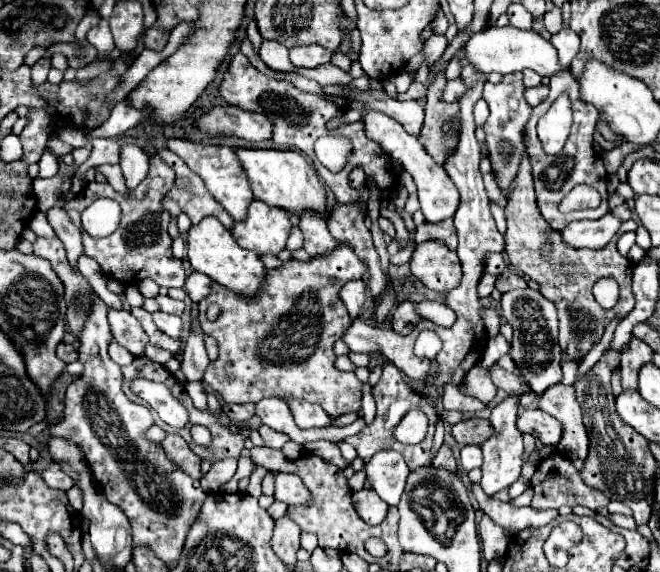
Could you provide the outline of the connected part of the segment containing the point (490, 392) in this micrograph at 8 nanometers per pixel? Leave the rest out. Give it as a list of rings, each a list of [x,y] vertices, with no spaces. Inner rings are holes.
[[[473,366],[469,372],[467,372],[467,378],[463,380],[463,384],[459,386],[459,390],[467,396],[473,396],[477,400],[481,400],[483,404],[489,404],[493,398],[495,398],[495,384],[491,382],[491,376],[489,376],[489,370],[485,368],[479,368],[479,366]]]

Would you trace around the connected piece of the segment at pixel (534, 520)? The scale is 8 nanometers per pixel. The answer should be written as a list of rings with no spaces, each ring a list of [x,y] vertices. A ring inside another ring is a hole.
[[[471,486],[471,492],[475,494],[479,508],[501,528],[509,530],[511,534],[517,534],[525,528],[541,528],[557,518],[557,510],[531,510],[531,508],[515,508],[507,502],[499,502],[491,496],[487,496],[481,486]]]

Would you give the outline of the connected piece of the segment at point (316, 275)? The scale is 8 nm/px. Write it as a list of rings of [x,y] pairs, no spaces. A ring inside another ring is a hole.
[[[337,242],[335,250],[329,256],[315,256],[309,262],[301,260],[289,260],[283,262],[275,270],[267,270],[267,276],[263,278],[263,284],[259,286],[257,294],[253,296],[241,296],[229,288],[223,288],[219,282],[211,282],[211,292],[203,302],[199,304],[199,318],[201,328],[205,334],[213,336],[219,344],[219,358],[211,362],[205,370],[203,382],[211,386],[223,402],[259,402],[267,396],[277,396],[287,402],[291,400],[307,400],[323,406],[327,414],[337,418],[339,414],[347,412],[359,412],[359,394],[361,394],[361,382],[353,372],[339,372],[333,362],[333,342],[341,338],[343,326],[347,326],[347,308],[343,306],[343,300],[339,298],[341,288],[345,282],[363,278],[367,272],[367,262],[363,262],[355,250],[351,250],[349,244]],[[209,304],[219,304],[221,314],[209,322],[207,308]]]

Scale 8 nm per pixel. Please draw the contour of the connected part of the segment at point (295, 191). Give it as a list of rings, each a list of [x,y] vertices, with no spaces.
[[[235,148],[235,154],[247,174],[253,196],[267,202],[269,206],[279,206],[289,212],[317,210],[321,216],[327,214],[327,196],[321,186],[319,176],[311,162],[295,150],[253,150],[253,148]]]

